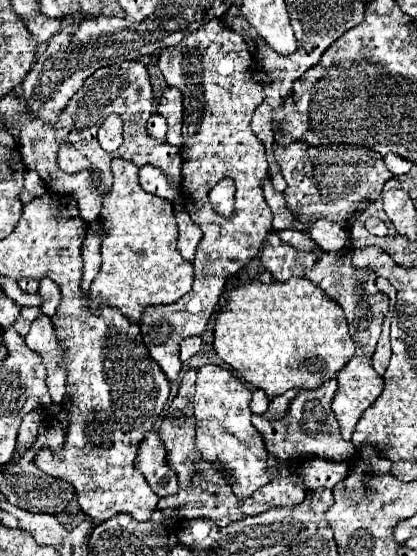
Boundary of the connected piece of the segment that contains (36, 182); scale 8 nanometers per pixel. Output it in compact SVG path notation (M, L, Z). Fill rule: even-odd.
M26 170L26 174L24 174L24 194L20 196L20 200L26 204L32 198L40 198L42 194L46 194L44 180L34 170Z

